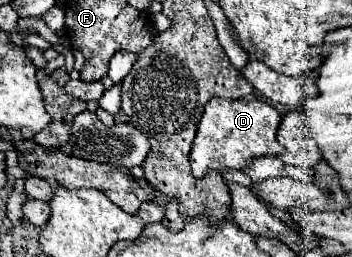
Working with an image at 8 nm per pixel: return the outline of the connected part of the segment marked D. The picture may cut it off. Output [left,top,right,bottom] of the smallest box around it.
[190,98,284,178]

